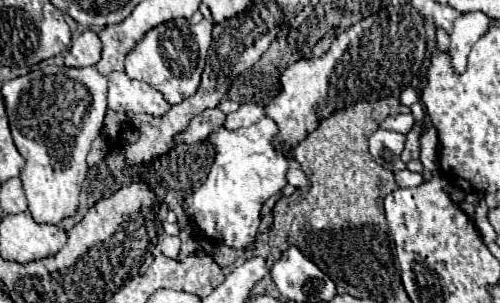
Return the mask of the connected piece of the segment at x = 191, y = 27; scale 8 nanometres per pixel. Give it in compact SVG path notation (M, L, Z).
M172 19L152 27L134 47L126 53L126 75L140 79L160 89L170 105L176 105L196 93L200 85L200 75L204 71L206 53L212 41L212 23L202 19L200 23L190 23L188 19Z

